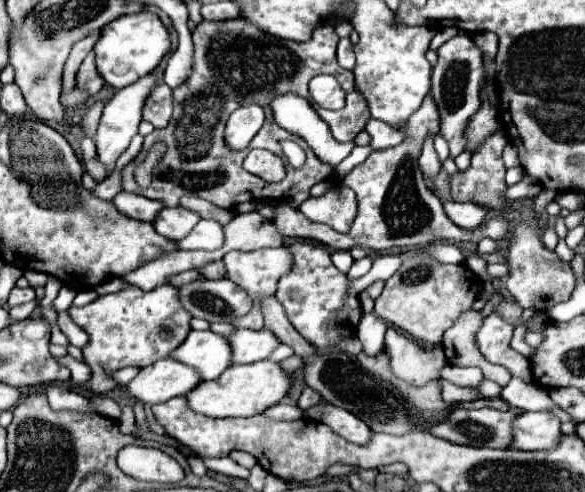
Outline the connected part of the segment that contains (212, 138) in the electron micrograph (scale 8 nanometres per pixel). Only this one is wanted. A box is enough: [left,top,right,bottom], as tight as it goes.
[122,18,370,210]

